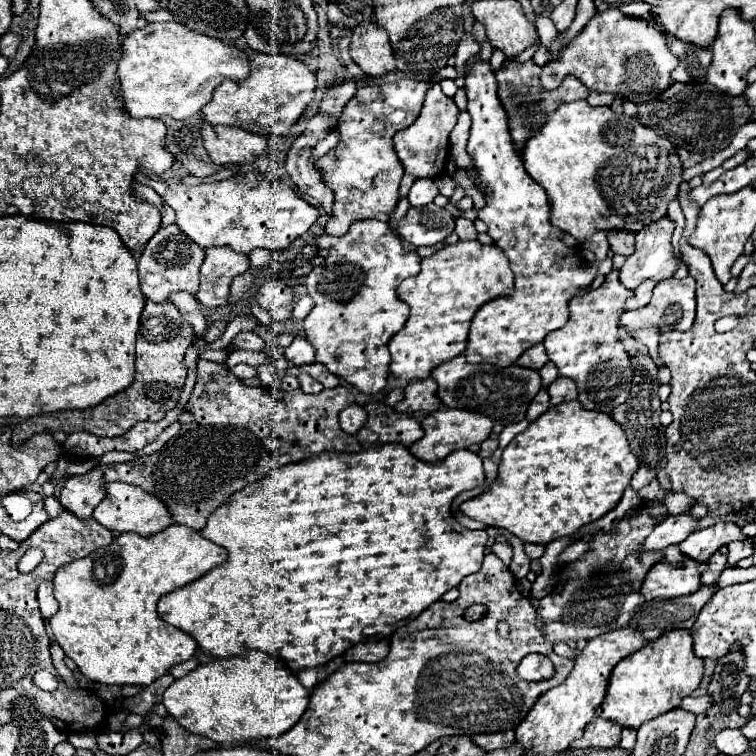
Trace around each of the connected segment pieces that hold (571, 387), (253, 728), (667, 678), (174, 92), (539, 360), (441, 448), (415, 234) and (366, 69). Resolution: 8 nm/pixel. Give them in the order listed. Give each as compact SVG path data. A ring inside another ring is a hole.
M557 377L549 385L547 391L549 391L549 397L551 397L551 405L559 405L563 401L577 399L577 385L575 385L575 381L569 381L569 377Z
M263 651L199 665L189 675L175 679L163 693L163 705L179 725L223 745L279 737L301 719L307 703L309 691L299 683L297 675L283 661Z
M671 629L663 637L649 641L637 653L625 657L615 665L609 677L603 703L597 707L597 715L611 719L621 727L637 729L651 717L679 707L679 701L697 689L703 677L703 659L693 653L693 641L689 631Z
M147 23L143 29L135 29L123 39L123 59L119 61L119 79L121 79L121 95L125 101L125 109L133 117L163 117L169 115L173 119L191 119L191 115L199 115L203 105L207 105L213 97L213 91L223 81L245 81L249 77L249 57L237 49L235 45L223 43L209 35L187 29L181 23Z
M537 343L537 345L529 347L515 363L521 365L521 367L529 367L529 369L541 369L547 361L549 359L547 359L547 353L545 353L543 343Z
M447 407L429 413L421 421L421 425L425 429L425 435L409 447L409 451L421 461L439 461L445 459L455 449L463 449L473 443L483 443L493 429L493 421L481 413L473 413L467 409L447 409Z
M429 203L421 209L409 209L407 215L399 221L399 235L415 247L437 245L447 235L453 233L455 219L435 203Z
M361 23L351 29L349 53L365 75L377 77L395 69L389 35L377 23Z

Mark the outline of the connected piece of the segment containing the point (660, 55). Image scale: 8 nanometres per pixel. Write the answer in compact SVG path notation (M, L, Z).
M609 9L603 13L597 11L593 19L573 37L573 41L561 47L553 61L543 65L541 85L545 89L557 89L565 75L573 75L589 89L613 93L617 97L627 97L633 103L641 103L669 87L669 73L675 67L677 57L667 49L665 35L653 21L633 19L623 15L619 9Z

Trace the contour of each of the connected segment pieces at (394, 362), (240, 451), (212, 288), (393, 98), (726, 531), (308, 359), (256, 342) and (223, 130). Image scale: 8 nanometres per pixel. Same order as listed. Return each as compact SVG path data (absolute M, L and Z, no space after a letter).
M459 241L425 257L419 275L399 285L399 299L407 301L411 315L405 327L389 341L389 371L407 381L427 379L441 361L449 361L464 352L475 311L483 303L509 293L513 293L513 271L505 251L497 245Z
M199 359L197 369L199 369L199 377L187 405L201 405L201 423L193 421L189 425L183 425L181 431L173 439L169 439L163 445L163 449L155 451L153 455L133 459L125 465L117 463L117 465L93 467L89 473L69 477L59 491L59 503L67 511L77 515L79 519L91 517L99 501L105 499L105 485L111 481L123 481L123 483L139 485L141 489L145 489L147 493L163 501L175 523L181 523L193 529L203 529L209 515L219 505L223 505L233 493L241 491L245 485L253 481L259 481L261 477L265 477L269 471L277 467L283 467L287 463L297 463L301 459L309 459L325 451L343 451L343 453L361 451L359 441L339 427L339 411L355 401L353 393L345 385L323 389L319 395L307 395L301 389L287 393L281 389L245 387L221 363Z
M229 247L205 249L205 261L201 265L201 285L195 297L205 307L229 307L231 279L247 269L249 257L243 253L235 253Z
M401 77L385 85L367 85L357 89L343 111L339 125L341 141L335 149L315 161L315 169L335 193L333 217L327 221L325 233L345 235L353 221L381 219L387 221L389 213L397 205L397 189L401 183L401 165L393 153L393 133L409 127L421 111L427 81L415 81Z
M719 521L707 529L691 533L679 547L687 557L693 557L695 561L707 561L711 553L717 551L721 545L729 545L737 539L745 539L741 529L731 521Z
M295 337L293 343L285 349L285 357L293 365L305 365L315 361L315 349L301 337Z
M241 331L235 335L231 347L235 349L247 349L247 351L259 351L263 347L263 339L259 335L255 335L253 331Z
M201 125L205 149L215 165L245 165L267 151L267 139L249 131L225 125Z

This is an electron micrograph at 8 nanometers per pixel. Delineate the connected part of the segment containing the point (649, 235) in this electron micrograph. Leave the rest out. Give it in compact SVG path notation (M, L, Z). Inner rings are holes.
M665 215L659 221L643 227L641 231L635 233L635 251L627 257L625 265L619 271L619 279L627 289L637 289L643 281L653 279L653 281L663 281L669 279L677 273L679 269L679 257L673 253L673 245L671 245L671 235L675 231L675 223Z

